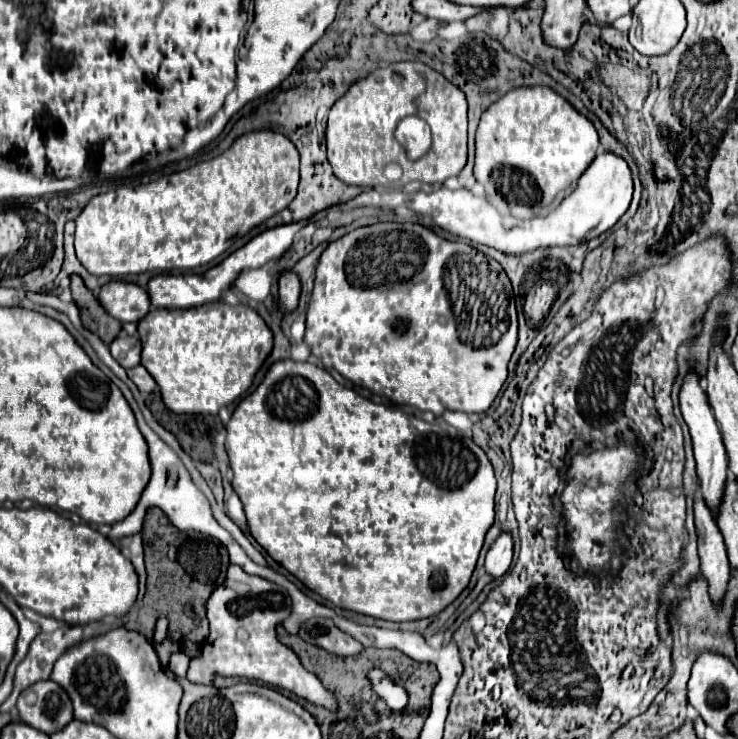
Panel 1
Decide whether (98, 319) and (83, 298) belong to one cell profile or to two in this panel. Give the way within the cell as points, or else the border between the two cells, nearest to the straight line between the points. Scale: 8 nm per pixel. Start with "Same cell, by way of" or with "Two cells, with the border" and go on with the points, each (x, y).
Same cell, by way of (93, 308)

